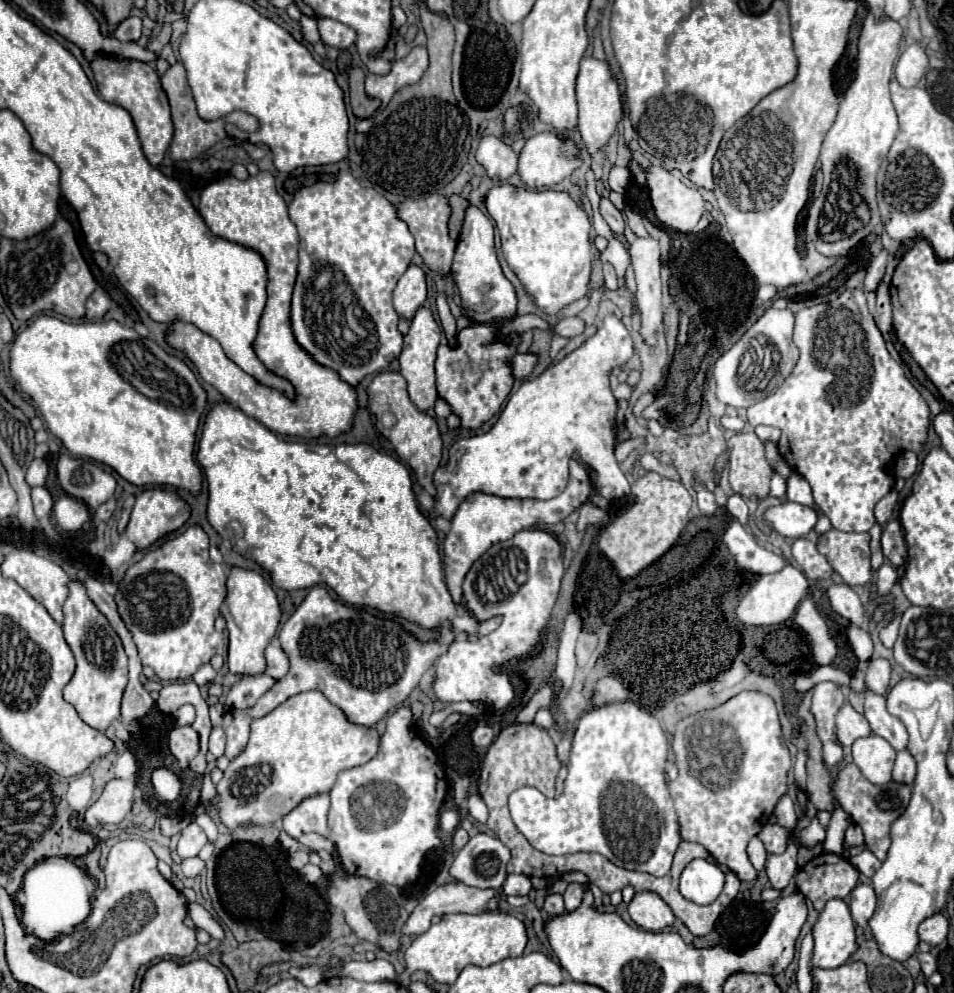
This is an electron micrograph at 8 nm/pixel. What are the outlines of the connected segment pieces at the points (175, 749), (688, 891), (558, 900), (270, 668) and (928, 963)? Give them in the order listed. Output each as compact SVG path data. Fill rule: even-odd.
M175 727L169 733L169 749L181 765L187 765L199 753L199 735L193 727Z
M705 859L691 861L681 873L681 895L697 905L713 903L725 885L725 873Z
M559 893L547 895L543 909L545 909L549 915L561 915L561 913L565 911L565 909L563 909L563 897L561 897Z
M269 645L267 651L265 651L265 661L267 661L265 675L273 677L273 679L281 679L281 677L287 675L289 659L287 659L287 655L285 655L285 651L281 647Z
M917 953L917 959L921 963L921 969L923 969L923 975L929 977L937 971L937 959L933 953Z

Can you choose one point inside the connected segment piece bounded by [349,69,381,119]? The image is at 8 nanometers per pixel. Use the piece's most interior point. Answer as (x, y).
(363, 107)

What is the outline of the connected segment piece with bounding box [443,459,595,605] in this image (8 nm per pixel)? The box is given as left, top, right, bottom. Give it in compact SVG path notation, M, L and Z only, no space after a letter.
M571 459L569 463L569 483L565 491L549 501L535 501L535 499L505 499L487 493L471 493L457 509L455 517L451 519L451 529L443 541L443 567L445 567L445 581L453 601L461 603L461 583L471 569L471 565L493 545L511 539L517 531L527 529L535 523L559 523L565 521L571 513L575 513L589 497L595 495L595 487L591 485L591 477L587 469Z

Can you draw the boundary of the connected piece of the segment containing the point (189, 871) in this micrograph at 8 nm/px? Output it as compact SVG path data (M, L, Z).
M191 857L191 859L183 859L183 861L181 861L181 871L183 871L183 875L189 877L189 879L197 877L197 875L203 871L203 867L205 867L205 863L203 863L199 857Z

